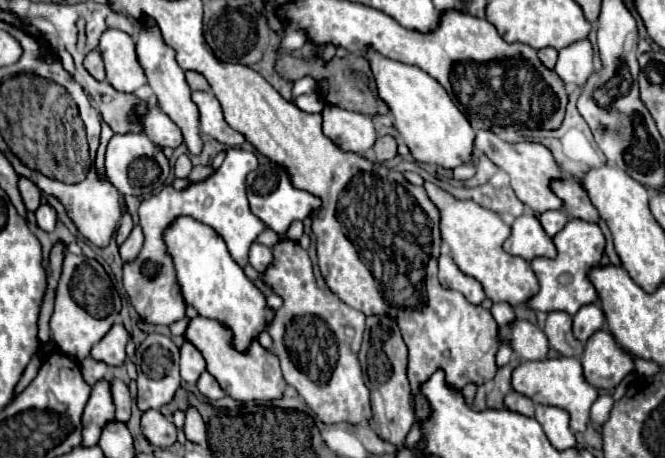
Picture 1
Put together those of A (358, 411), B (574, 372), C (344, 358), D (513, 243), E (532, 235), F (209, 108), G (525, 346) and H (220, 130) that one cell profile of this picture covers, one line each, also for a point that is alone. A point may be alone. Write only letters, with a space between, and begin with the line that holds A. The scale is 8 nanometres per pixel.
A C
B
D E
F H
G

